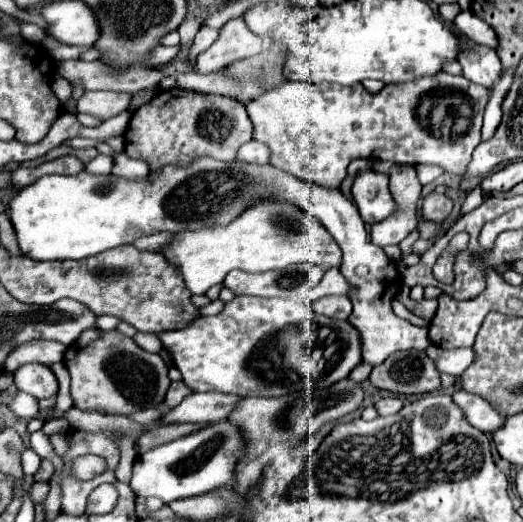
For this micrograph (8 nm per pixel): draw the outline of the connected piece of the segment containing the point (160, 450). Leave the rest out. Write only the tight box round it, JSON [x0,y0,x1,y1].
[129,421,243,503]

